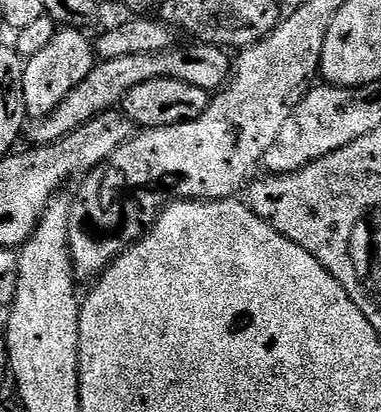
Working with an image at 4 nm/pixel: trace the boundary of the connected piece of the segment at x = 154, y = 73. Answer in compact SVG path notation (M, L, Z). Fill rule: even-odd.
M212 45L192 46L183 47L179 51L168 49L157 54L125 56L98 62L90 76L48 118L47 124L57 133L63 130L66 132L71 124L74 126L76 123L87 123L90 119L116 108L129 91L154 79L177 79L210 93L216 92L230 74L231 59L225 56L228 54L222 48Z

